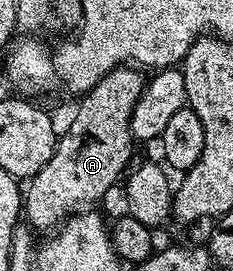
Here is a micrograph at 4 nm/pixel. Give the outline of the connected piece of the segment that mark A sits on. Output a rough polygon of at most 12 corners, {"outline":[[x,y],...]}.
{"outline":[[114,68],[23,191],[33,231],[55,231],[129,169],[146,83]]}

